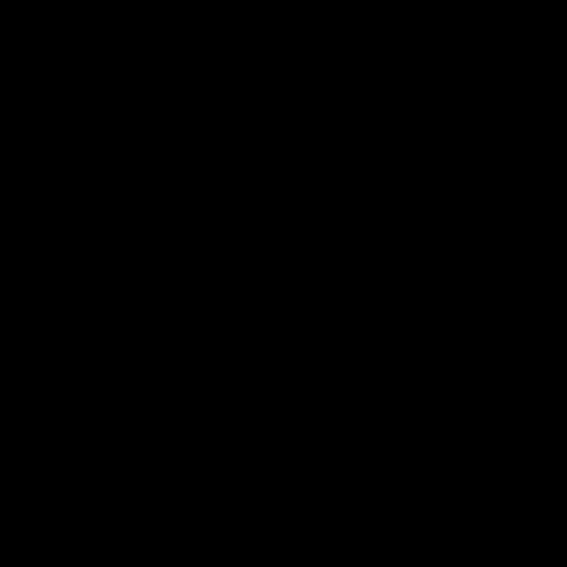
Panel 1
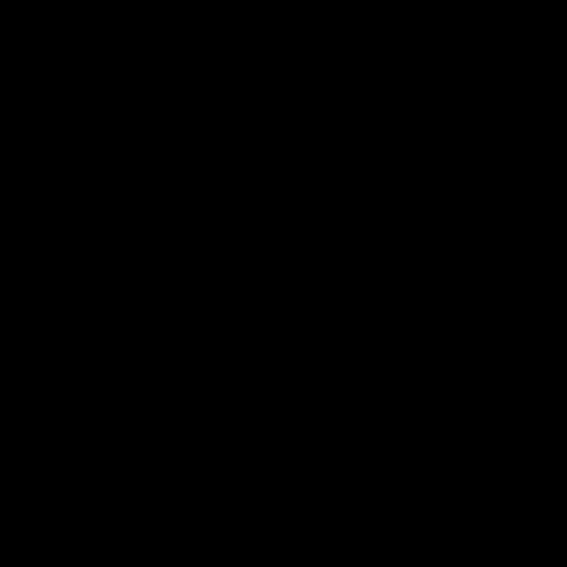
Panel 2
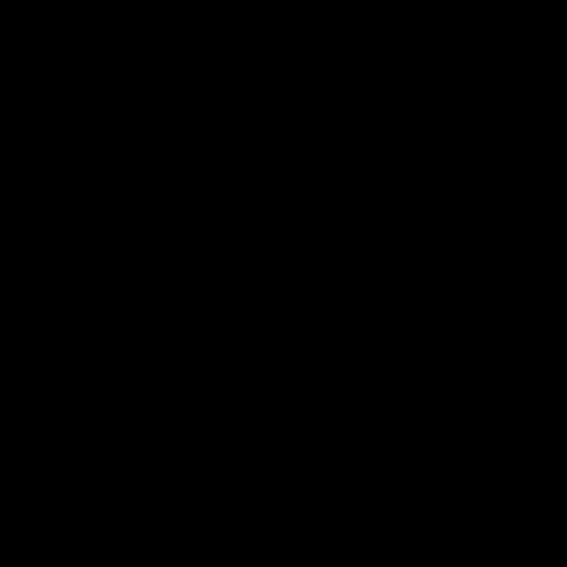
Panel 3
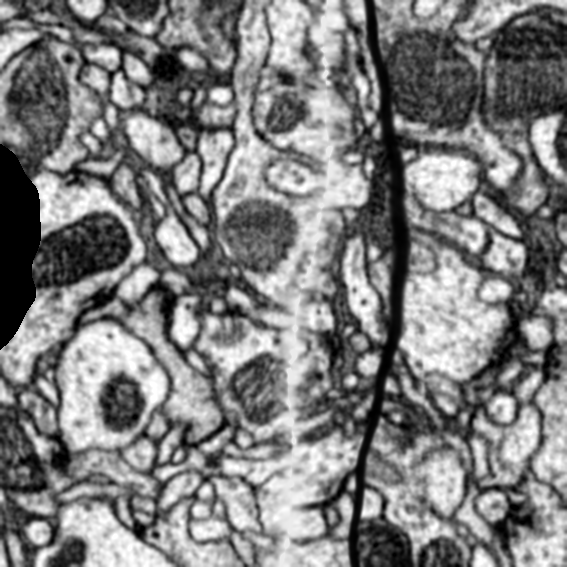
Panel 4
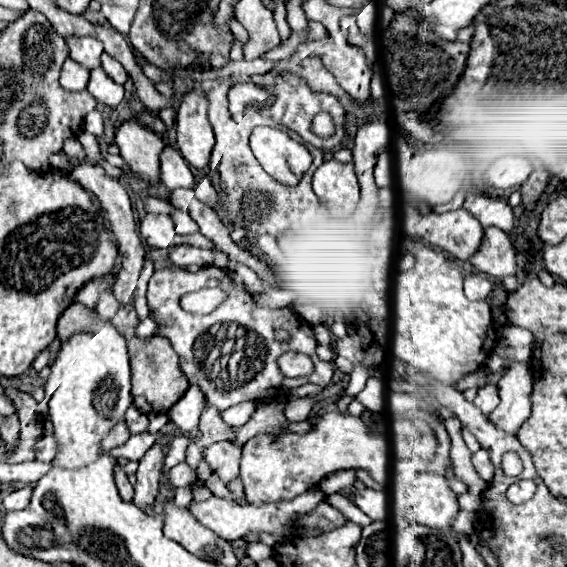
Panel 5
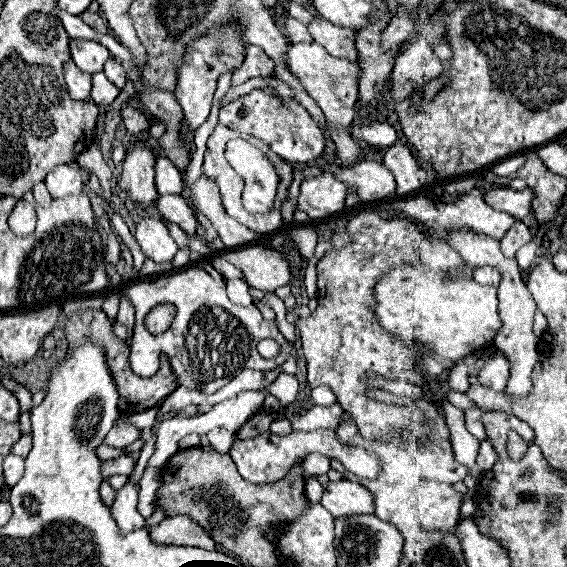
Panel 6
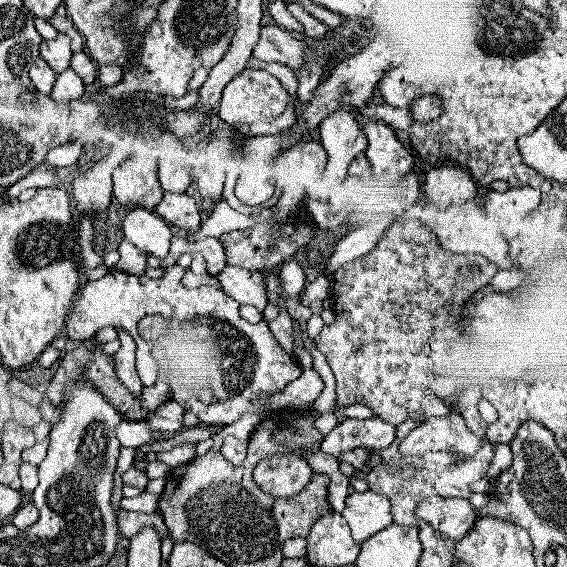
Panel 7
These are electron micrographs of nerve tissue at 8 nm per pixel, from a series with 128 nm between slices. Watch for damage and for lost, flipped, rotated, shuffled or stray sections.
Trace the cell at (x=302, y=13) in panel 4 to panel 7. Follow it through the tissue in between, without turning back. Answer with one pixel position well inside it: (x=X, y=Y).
(x=255, y=104)

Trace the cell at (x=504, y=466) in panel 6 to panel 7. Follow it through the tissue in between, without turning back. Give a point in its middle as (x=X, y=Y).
(x=544, y=492)

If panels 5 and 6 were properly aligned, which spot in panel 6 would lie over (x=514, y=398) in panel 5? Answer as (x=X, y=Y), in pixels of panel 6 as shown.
(x=520, y=384)

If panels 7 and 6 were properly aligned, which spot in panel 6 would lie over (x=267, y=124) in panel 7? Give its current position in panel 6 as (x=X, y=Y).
(x=292, y=145)

